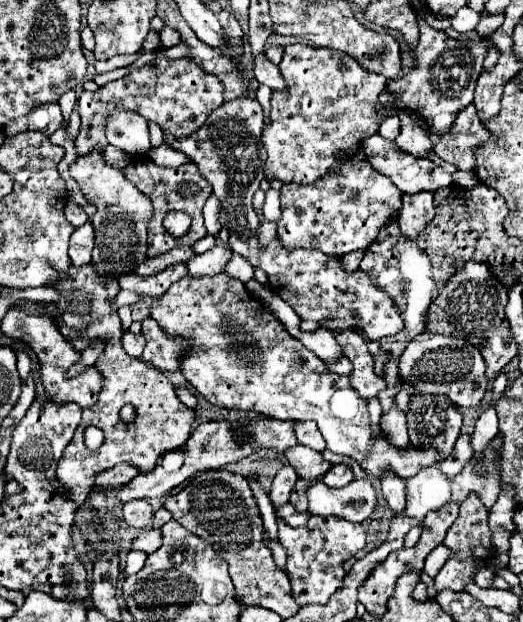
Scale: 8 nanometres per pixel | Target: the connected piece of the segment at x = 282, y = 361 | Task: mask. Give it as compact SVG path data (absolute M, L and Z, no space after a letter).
M225 273L201 279L187 275L173 283L165 295L153 299L151 317L165 333L191 341L181 361L181 373L209 403L227 409L261 411L283 421L311 419L319 425L329 451L353 457L373 477L379 477L389 467L401 479L407 479L419 469L437 463L433 449L399 449L383 433L371 439L367 403L353 391L349 377L329 373L321 359L293 339L265 303L253 297L239 279Z

